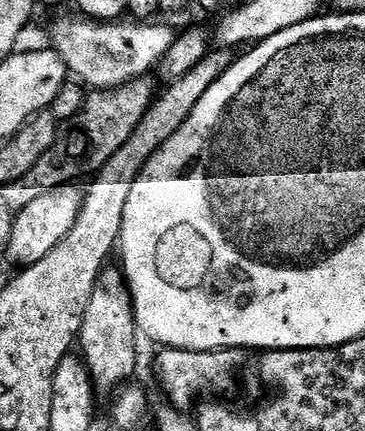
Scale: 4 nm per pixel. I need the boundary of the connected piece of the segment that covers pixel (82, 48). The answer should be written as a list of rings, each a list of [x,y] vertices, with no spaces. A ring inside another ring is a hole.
[[[88,19],[80,21],[60,21],[56,25],[56,30],[52,33],[52,41],[55,52],[63,58],[64,64],[68,66],[73,74],[76,73],[85,81],[92,85],[93,90],[116,89],[128,81],[136,81],[140,77],[149,76],[152,68],[160,60],[167,58],[172,52],[172,46],[176,44],[177,34],[172,34],[172,29],[168,25],[120,25],[124,23],[99,23]]]

